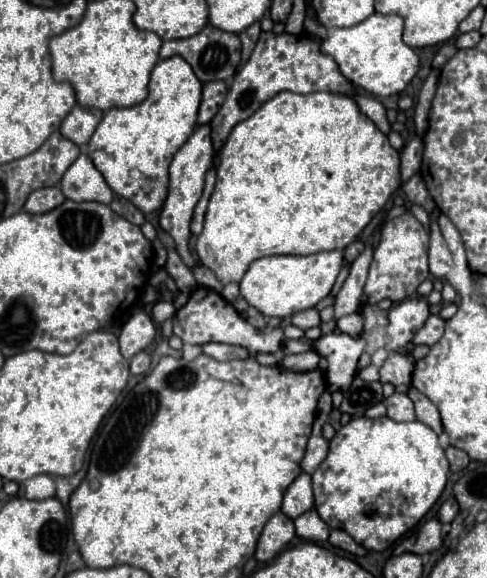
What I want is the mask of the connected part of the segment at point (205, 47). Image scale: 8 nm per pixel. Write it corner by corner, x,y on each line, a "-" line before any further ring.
206,25
198,35
194,37
188,37
188,39
176,39
176,41
164,41
162,49
160,49
160,59
168,59
172,55
180,55
184,57
196,77
202,81
202,83
208,83
208,81
228,81
232,79
238,63
240,63
240,39
236,33
226,33
226,31
220,31
212,25

